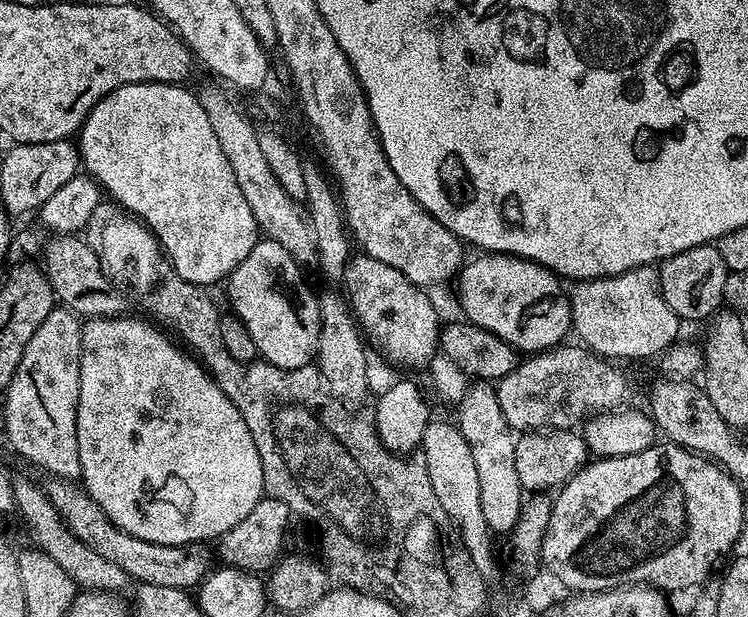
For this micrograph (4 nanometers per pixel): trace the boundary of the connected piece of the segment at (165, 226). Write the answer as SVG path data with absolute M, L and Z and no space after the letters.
M127 84L121 88L115 88L110 94L102 97L84 119L84 125L78 133L78 147L83 171L91 176L107 195L109 192L124 207L121 209L125 213L131 214L156 236L176 274L191 284L209 286L208 284L216 284L219 280L220 283L227 281L234 269L242 262L242 258L250 254L258 239L258 227L248 202L242 196L241 187L235 181L230 163L226 162L226 157L218 146L218 137L210 127L210 118L206 118L206 110L202 110L199 95L195 91L187 92L186 89L187 87L179 84Z

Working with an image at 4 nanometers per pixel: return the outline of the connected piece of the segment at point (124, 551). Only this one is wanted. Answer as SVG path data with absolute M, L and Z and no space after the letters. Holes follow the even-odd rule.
M55 478L47 481L46 493L50 502L55 506L64 524L74 533L94 554L102 554L106 562L114 562L118 570L128 575L129 581L136 584L153 584L154 586L170 586L185 590L195 589L213 567L212 560L203 552L203 547L192 546L179 554L177 549L161 544L142 542L121 531L110 522L102 509L88 496L83 487L72 482ZM212 564L212 565L211 565Z

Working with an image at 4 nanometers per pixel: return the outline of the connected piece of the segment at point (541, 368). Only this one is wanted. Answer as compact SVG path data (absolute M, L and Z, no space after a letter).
M565 342L546 352L521 359L506 378L495 385L498 405L513 433L543 433L583 425L601 412L623 409L628 400L628 380L615 363L601 358L583 346Z

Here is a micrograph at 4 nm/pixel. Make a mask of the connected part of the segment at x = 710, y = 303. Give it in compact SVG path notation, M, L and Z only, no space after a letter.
M712 244L694 246L690 250L682 250L682 254L674 254L668 260L661 260L658 265L660 293L666 298L666 306L674 310L681 321L707 321L713 314L721 311L724 291L728 288L730 273L726 262Z

